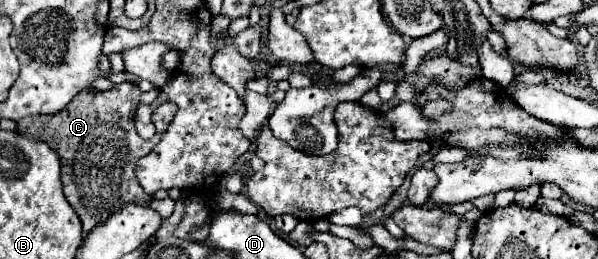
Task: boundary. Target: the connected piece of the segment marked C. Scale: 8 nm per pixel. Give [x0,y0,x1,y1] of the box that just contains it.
[18,82,172,236]

